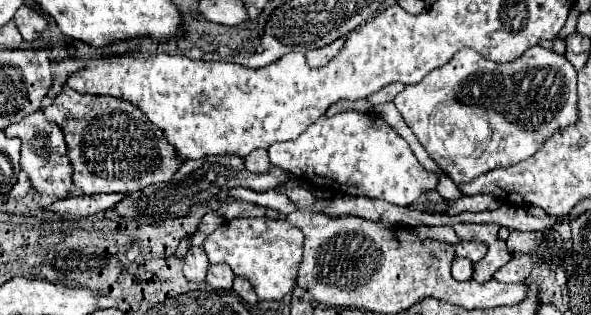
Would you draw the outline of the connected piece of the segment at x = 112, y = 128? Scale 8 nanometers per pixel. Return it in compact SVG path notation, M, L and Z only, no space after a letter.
M65 87L43 113L61 127L67 143L67 157L73 165L73 183L89 195L141 191L153 183L171 181L183 165L183 159L177 155L175 147L167 143L163 133L127 101L83 95Z

